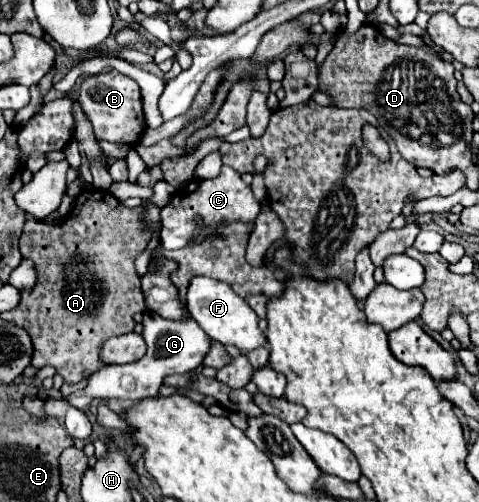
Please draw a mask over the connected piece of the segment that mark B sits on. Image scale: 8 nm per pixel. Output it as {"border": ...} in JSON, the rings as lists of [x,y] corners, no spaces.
{"border":[[[114,69],[86,77],[82,83],[78,101],[80,101],[86,117],[94,125],[94,135],[98,141],[136,145],[142,139],[142,135],[146,131],[146,121],[144,121],[140,87],[134,79],[122,75]]]}

